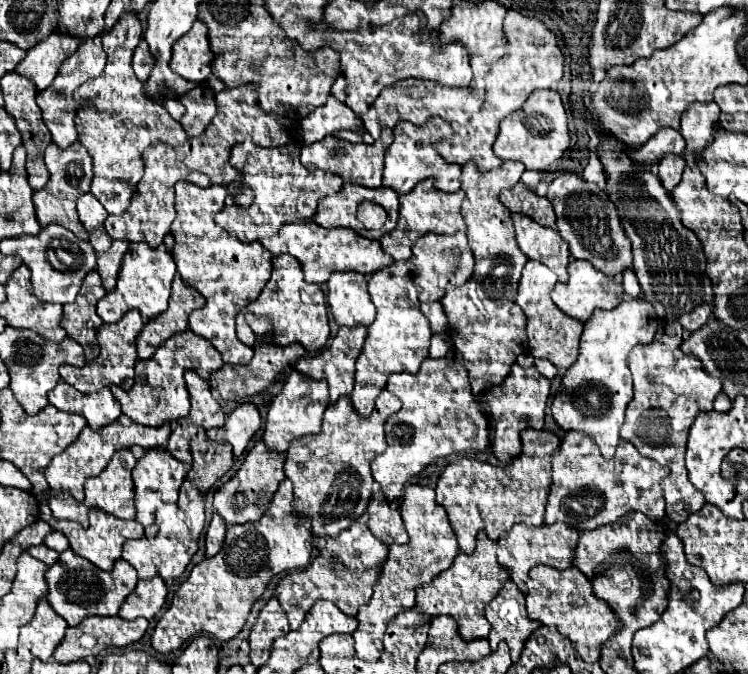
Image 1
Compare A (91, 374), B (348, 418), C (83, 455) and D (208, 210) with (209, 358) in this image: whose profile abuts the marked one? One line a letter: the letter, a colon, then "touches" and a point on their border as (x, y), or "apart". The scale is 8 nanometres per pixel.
A: touches (134, 380)
B: apart
C: touches (144, 424)
D: touches (208, 342)

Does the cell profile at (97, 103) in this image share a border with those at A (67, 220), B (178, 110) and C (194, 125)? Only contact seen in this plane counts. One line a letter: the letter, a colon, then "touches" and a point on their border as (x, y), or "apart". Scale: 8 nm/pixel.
A: touches (91, 162)
B: touches (170, 114)
C: touches (183, 128)

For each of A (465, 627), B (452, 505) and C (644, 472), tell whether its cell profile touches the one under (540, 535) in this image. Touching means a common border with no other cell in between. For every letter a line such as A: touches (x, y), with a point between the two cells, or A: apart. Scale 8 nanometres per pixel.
A: touches (500, 564)
B: touches (518, 523)
C: touches (563, 523)

